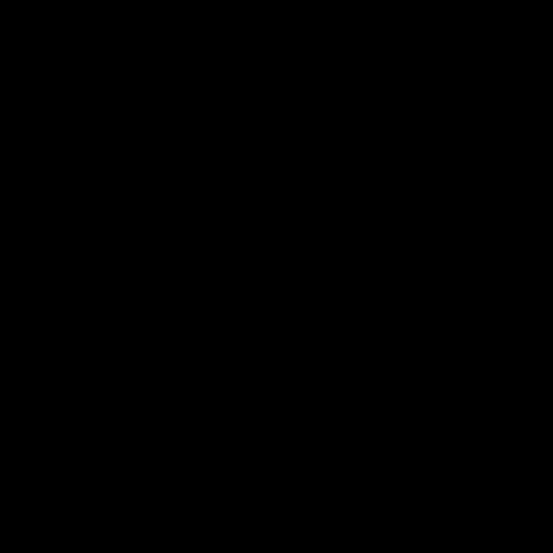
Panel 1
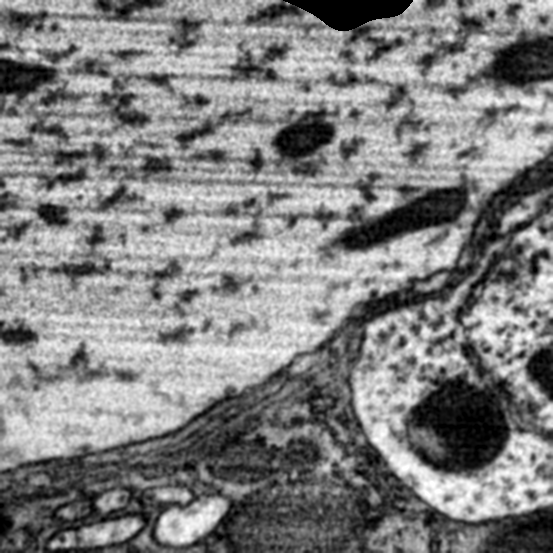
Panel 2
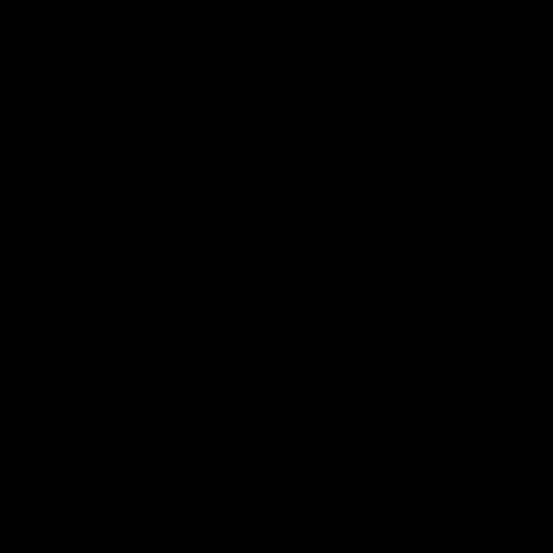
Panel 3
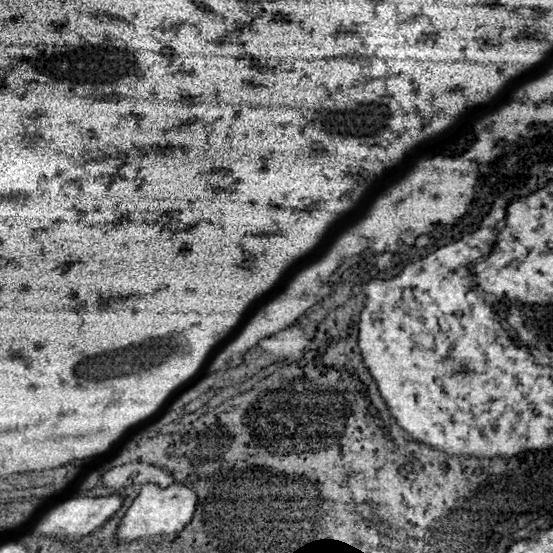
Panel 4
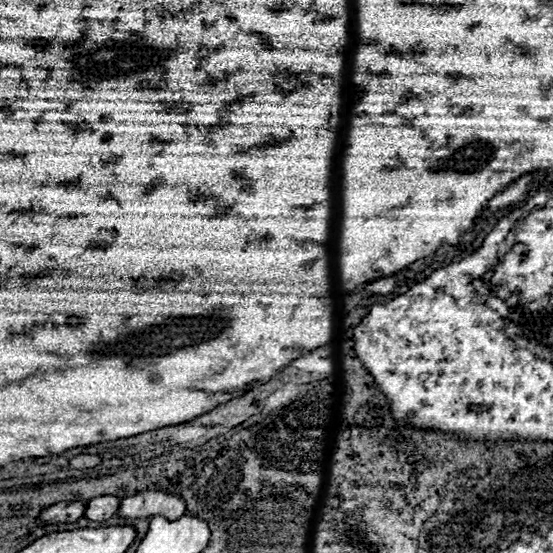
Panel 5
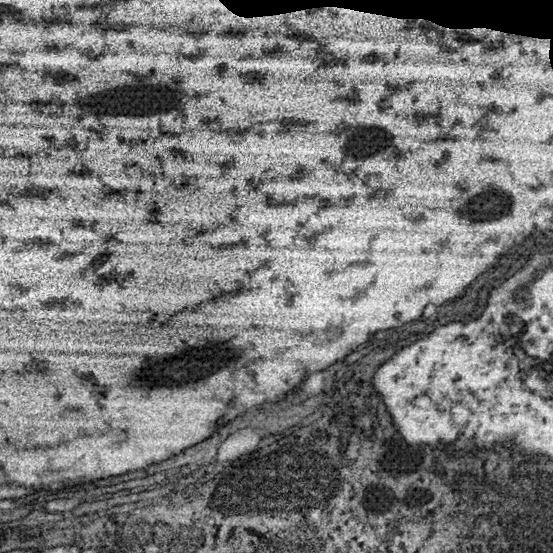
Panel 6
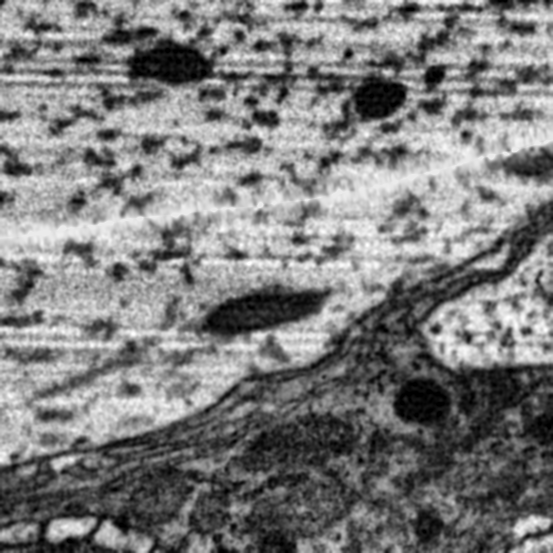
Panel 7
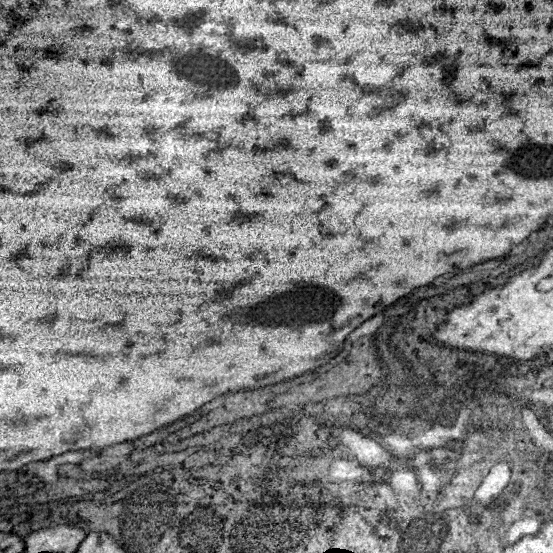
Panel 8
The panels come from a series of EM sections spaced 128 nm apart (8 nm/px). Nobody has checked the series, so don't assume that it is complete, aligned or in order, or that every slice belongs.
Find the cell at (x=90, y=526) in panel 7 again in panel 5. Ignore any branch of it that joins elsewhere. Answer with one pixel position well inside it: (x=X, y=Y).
(x=100, y=509)

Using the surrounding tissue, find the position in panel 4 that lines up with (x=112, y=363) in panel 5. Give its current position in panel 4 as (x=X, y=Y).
(x=113, y=376)

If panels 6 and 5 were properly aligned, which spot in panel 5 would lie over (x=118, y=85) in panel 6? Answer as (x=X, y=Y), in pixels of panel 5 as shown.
(x=140, y=45)

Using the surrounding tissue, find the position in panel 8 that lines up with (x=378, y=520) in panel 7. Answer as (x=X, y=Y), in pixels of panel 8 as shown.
(x=371, y=521)

